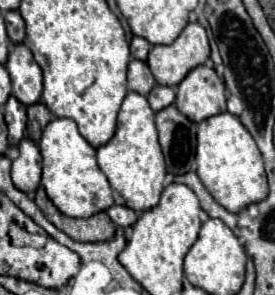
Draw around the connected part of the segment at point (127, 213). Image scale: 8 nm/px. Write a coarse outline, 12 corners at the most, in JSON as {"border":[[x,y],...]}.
{"border":[[112,206],[108,212],[116,226],[128,230],[138,214],[126,206]]}

